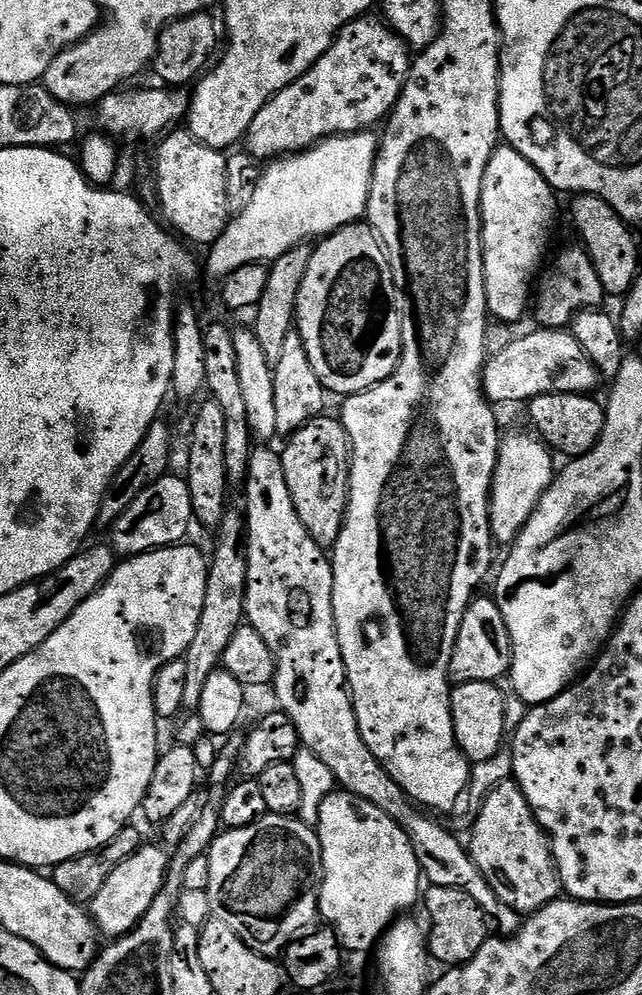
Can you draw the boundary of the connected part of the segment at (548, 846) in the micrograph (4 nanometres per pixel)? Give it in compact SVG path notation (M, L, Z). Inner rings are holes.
M501 779L500 784L490 790L473 820L476 821L472 824L472 841L469 839L466 847L472 853L472 860L478 870L482 870L482 874L490 882L494 894L498 894L498 898L502 898L506 906L521 914L531 914L539 908L545 908L561 895L560 875L556 873L556 859L552 857L552 841L536 820L530 802L526 802L526 794L522 794L515 779Z

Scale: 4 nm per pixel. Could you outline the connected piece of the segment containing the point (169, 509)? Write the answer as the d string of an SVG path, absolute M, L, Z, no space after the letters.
M175 474L163 476L154 482L132 505L114 521L110 529L110 544L121 557L141 556L144 552L155 552L158 548L171 548L183 541L188 527L193 527L194 517L187 479L180 480Z

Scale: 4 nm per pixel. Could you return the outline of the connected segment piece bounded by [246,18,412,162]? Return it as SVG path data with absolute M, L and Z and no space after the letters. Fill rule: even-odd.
M368 19L351 20L341 28L326 54L302 78L258 110L246 137L247 151L257 161L306 152L329 136L375 129L391 113L412 68L410 49L383 19Z

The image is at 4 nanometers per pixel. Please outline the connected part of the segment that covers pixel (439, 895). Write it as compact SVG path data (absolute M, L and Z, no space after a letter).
M431 886L423 893L422 908L428 911L428 920L432 925L426 928L426 943L431 959L443 966L459 966L470 962L478 950L490 938L488 915L462 890L450 890L450 886Z

